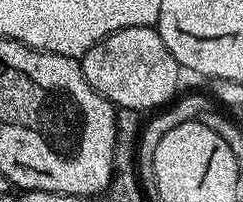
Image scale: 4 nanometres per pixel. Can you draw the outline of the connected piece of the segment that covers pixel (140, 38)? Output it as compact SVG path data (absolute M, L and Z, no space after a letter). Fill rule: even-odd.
M150 26L114 32L90 47L79 64L89 84L113 106L137 112L152 112L169 105L177 97L182 75L182 68L166 48L159 30Z

